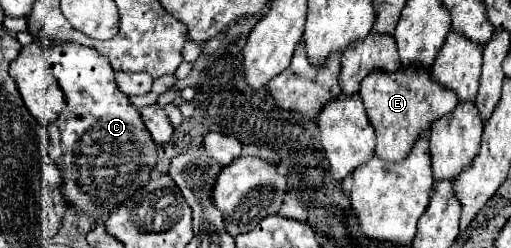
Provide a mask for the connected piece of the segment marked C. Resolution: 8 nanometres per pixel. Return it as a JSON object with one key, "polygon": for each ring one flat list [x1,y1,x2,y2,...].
{"polygon":[[43,31,40,32,39,41,47,56,48,68,62,86,68,102,66,108,60,112,58,120,48,126,48,150,58,168,62,170,64,196,70,204,76,206,78,212,106,216,122,200,126,200,128,194,134,194,150,180,150,174,156,166,156,144,144,128,140,112,130,104,128,96,118,90,114,82,114,70,106,62,106,58,102,58,102,54,98,54,94,48,78,46,74,42,50,42]]}

